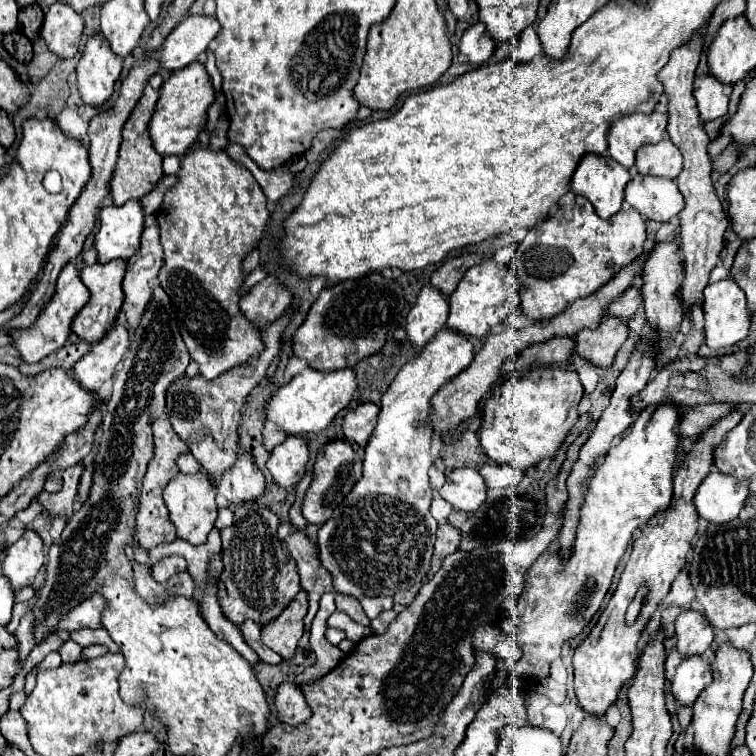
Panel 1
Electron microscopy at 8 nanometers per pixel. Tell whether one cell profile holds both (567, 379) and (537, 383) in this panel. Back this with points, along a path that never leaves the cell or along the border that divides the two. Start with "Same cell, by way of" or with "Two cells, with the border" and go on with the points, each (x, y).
Same cell, by way of (557, 391)

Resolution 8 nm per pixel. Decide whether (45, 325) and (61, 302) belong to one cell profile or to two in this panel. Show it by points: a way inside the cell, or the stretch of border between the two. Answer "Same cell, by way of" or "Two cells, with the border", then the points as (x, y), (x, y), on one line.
Same cell, by way of (51, 315)

